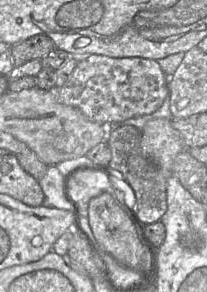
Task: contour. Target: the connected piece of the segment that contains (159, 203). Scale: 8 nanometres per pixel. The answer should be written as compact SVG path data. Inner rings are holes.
M132 125L116 126L109 135L111 149L109 166L120 173L134 191L133 212L142 224L151 224L161 220L167 211L167 179L162 175L157 163L142 149L142 130Z

